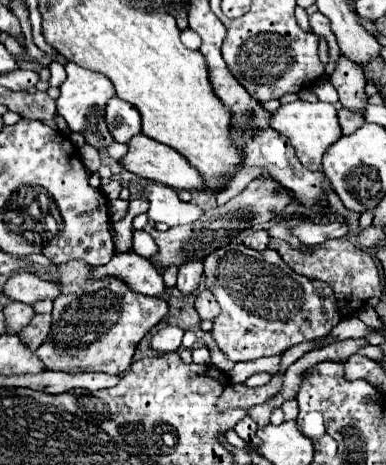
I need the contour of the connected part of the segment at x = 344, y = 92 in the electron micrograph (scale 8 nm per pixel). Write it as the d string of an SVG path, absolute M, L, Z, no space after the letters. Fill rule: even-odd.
M340 56L340 62L336 66L336 72L330 76L330 82L338 90L338 96L344 108L358 114L366 112L366 106L368 106L368 96L364 92L366 78L358 64Z

